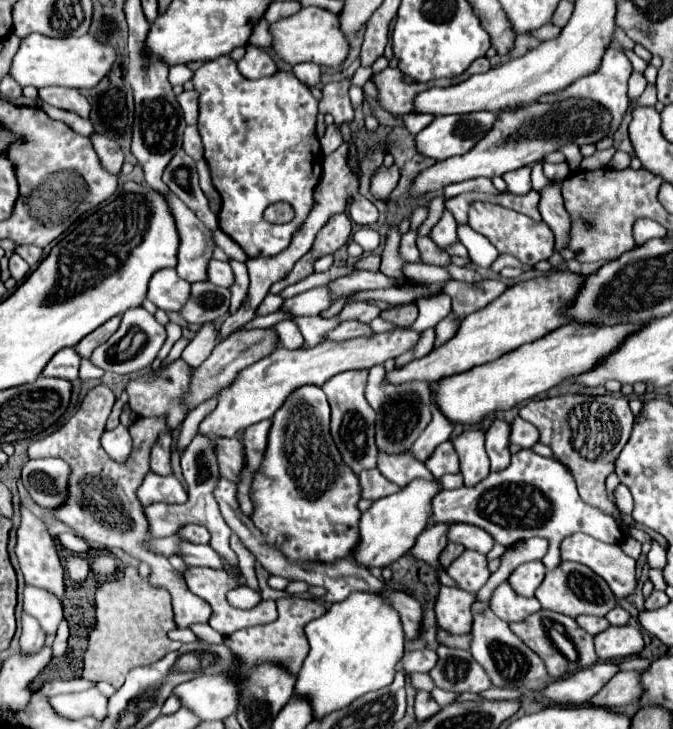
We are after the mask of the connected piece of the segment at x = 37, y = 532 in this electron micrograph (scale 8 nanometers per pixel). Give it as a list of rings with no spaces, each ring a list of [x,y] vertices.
[[[21,506],[21,524],[17,528],[17,546],[15,546],[15,554],[21,566],[21,572],[25,576],[25,582],[37,588],[45,588],[49,592],[53,592],[55,596],[63,598],[63,566],[55,548],[55,540],[51,538],[51,534],[47,532],[47,526],[43,520],[39,520],[33,512],[29,512],[25,506]]]

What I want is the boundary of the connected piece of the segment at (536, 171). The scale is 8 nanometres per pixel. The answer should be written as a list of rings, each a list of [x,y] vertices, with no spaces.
[[[538,162],[531,167],[531,181],[532,181],[532,188],[534,190],[540,191],[549,183],[551,180],[547,179],[543,172],[543,164]]]

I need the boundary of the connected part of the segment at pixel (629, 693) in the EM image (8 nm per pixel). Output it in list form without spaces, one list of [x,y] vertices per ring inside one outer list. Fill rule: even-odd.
[[[629,670],[619,672],[593,700],[593,706],[605,706],[605,708],[619,708],[627,704],[635,704],[641,700],[643,684],[641,684],[641,672],[643,670]]]

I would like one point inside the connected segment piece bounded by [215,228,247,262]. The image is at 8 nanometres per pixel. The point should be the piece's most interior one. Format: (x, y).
(226, 244)

